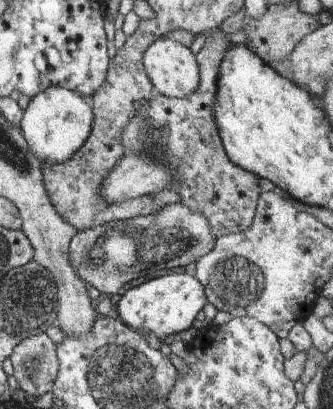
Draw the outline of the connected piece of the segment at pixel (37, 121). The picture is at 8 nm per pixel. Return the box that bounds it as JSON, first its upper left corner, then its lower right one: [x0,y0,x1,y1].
[20,85,94,169]

